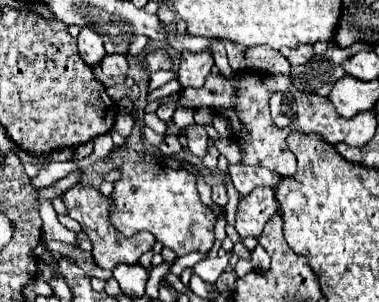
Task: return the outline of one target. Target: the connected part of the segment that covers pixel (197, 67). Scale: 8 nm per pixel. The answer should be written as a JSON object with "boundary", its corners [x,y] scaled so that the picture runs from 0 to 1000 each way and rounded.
{"boundary":[[[483,172],[483,199],[472,212],[467,258],[483,291],[509,285],[530,291],[541,278],[541,258],[551,252],[562,225],[562,179],[557,172]]]}

